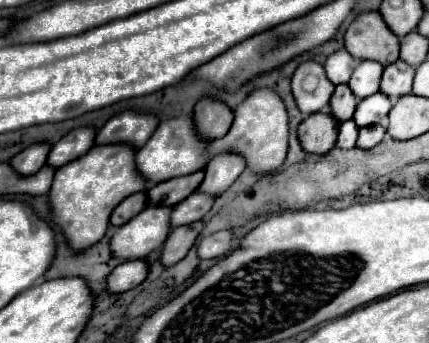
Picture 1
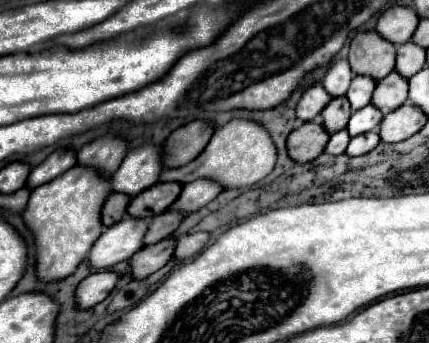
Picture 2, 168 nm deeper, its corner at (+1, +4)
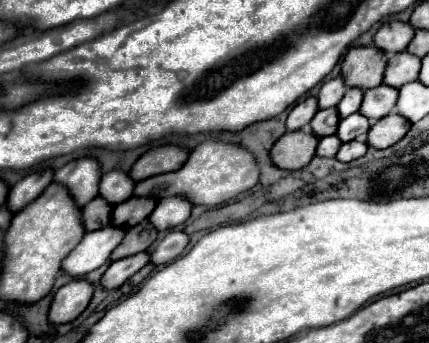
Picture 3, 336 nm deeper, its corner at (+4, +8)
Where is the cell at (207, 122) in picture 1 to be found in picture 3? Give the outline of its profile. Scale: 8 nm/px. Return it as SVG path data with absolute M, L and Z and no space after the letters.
M176 144L154 146L136 160L136 164L130 170L130 176L134 182L138 182L156 174L174 172L188 160L188 156L190 150L184 146L176 146Z

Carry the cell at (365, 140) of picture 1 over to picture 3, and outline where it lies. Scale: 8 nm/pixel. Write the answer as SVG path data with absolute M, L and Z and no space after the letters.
M350 140L350 142L344 142L336 154L336 158L340 162L350 162L350 160L356 160L360 156L364 156L368 150L368 144L362 142L362 140Z

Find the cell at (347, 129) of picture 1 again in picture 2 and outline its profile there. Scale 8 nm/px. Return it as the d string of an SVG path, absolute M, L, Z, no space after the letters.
M339 130L339 132L331 134L331 138L329 138L327 146L325 146L325 152L327 152L327 154L333 154L333 156L343 154L345 148L347 148L347 144L349 144L349 140L351 140L351 138L349 138L347 130Z

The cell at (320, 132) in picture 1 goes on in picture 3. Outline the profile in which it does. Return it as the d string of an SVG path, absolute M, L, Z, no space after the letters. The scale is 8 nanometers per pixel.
M296 130L296 132L286 132L278 142L272 146L272 162L278 168L286 170L298 170L304 168L318 146L318 136L310 130Z

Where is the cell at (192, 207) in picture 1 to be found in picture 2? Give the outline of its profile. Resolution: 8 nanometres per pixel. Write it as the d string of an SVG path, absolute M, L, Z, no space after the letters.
M169 208L167 212L153 216L149 220L149 228L147 228L147 234L143 238L143 244L153 246L153 244L161 242L163 238L171 236L171 232L181 224L181 220L183 220L183 214L175 212L175 208Z

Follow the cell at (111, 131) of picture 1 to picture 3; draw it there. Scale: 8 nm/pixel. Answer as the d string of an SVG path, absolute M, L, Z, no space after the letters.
M92 156L72 160L54 174L54 180L64 184L72 192L78 206L84 206L98 196L100 162Z

